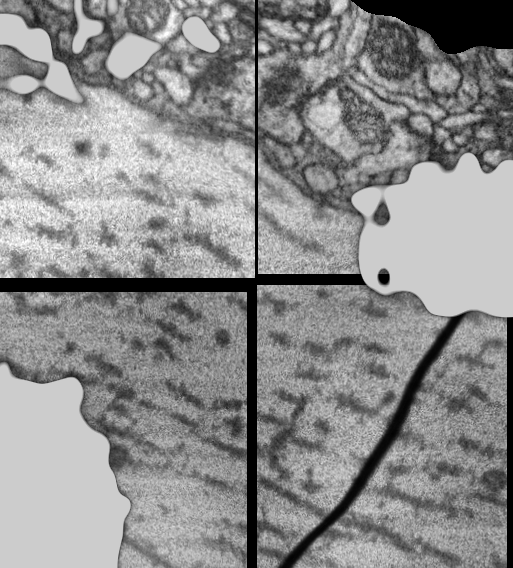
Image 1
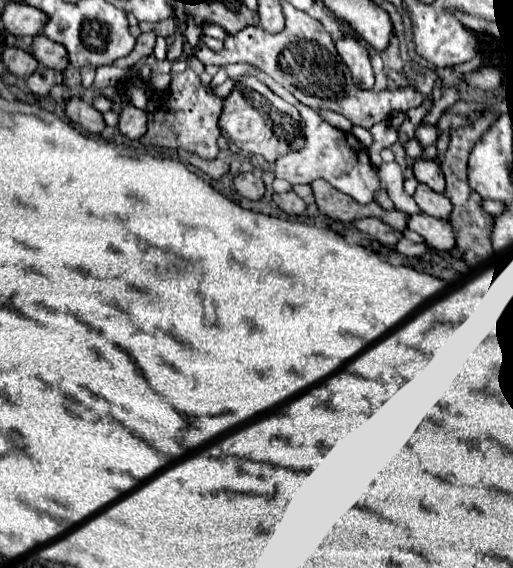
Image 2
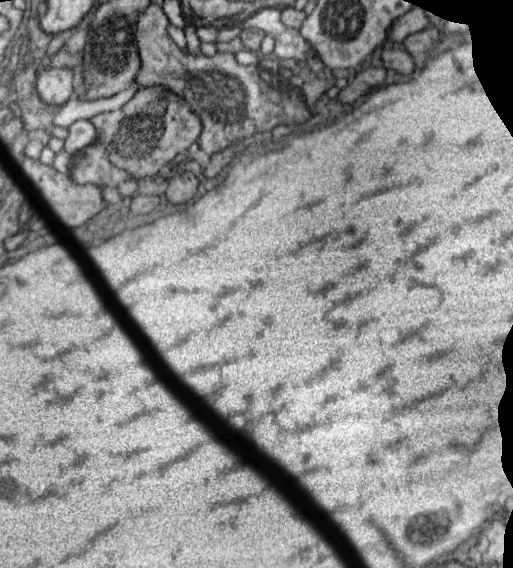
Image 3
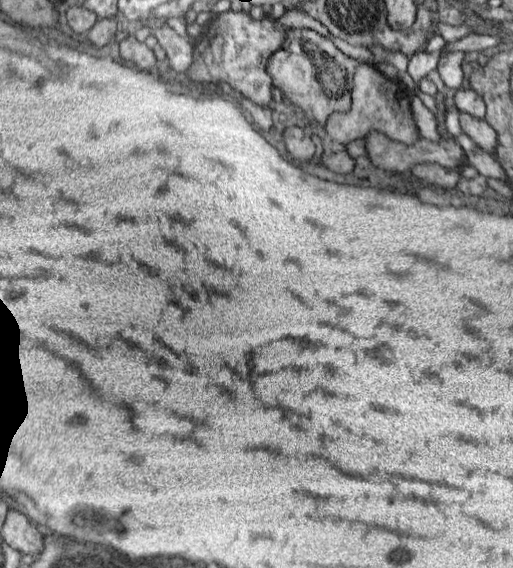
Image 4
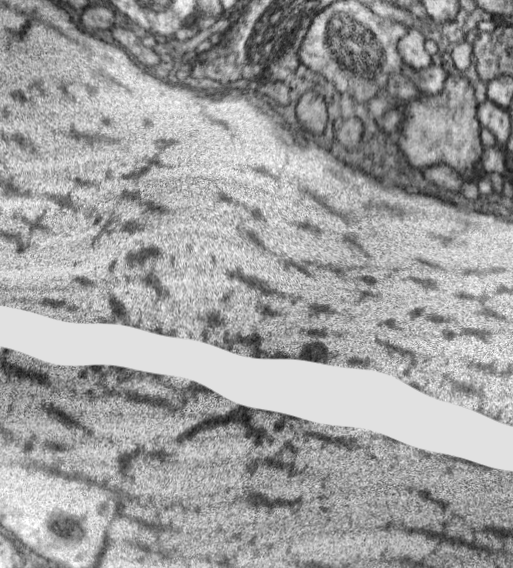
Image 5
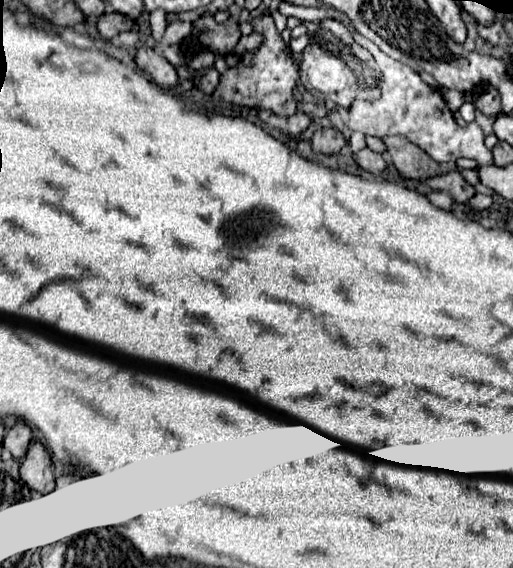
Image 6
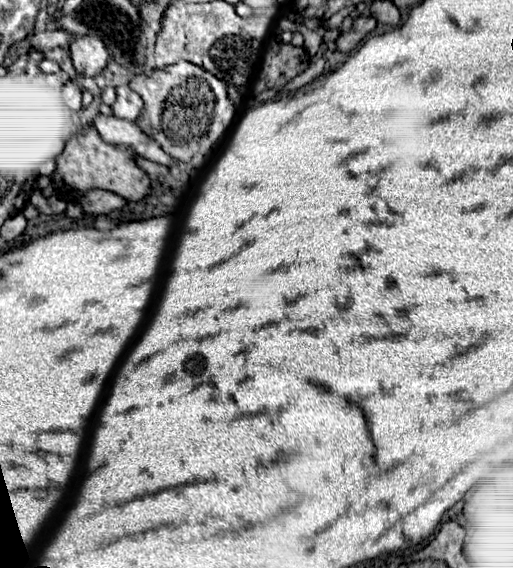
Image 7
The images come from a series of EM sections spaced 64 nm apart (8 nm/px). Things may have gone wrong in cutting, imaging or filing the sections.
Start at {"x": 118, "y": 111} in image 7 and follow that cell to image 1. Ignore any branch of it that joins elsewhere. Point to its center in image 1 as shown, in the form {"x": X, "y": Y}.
{"x": 421, "y": 124}

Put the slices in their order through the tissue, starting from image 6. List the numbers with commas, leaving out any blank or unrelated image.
6, 2, 4, 1, 3, 5, 7

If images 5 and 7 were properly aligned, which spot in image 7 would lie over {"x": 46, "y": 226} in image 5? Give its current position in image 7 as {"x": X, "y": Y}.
{"x": 454, "y": 215}

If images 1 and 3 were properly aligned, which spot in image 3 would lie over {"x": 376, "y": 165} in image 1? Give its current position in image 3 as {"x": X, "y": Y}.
{"x": 124, "y": 177}

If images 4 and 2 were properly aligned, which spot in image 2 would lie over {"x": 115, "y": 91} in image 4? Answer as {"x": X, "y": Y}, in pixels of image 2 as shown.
{"x": 60, "y": 146}

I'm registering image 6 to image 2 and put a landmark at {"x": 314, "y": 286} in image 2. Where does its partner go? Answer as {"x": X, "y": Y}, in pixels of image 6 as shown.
{"x": 391, "y": 249}

